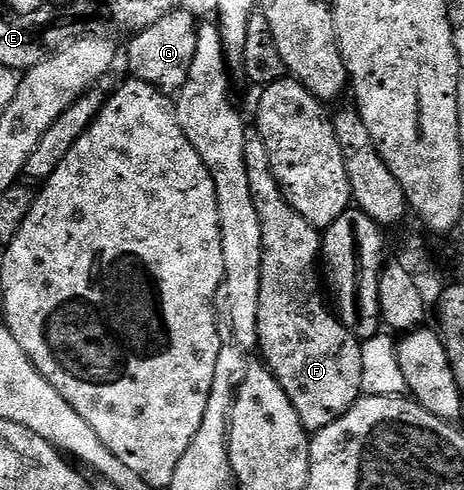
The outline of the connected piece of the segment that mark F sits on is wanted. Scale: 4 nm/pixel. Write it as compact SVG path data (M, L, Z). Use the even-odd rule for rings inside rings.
M249 128L245 131L245 159L247 160L247 182L251 184L251 200L255 200L255 208L257 209L259 220L261 221L261 235L263 236L263 250L261 252L261 287L259 288L259 324L257 325L257 345L259 347L259 354L265 357L262 358L264 365L268 366L269 371L277 377L279 384L283 388L283 392L287 392L287 396L291 400L295 412L299 412L299 420L305 425L305 429L310 432L316 432L327 428L327 424L339 420L360 398L362 398L363 352L361 351L361 342L343 325L341 319L338 318L336 313L331 309L327 298L327 303L325 303L325 298L321 295L323 282L319 277L319 259L321 258L322 231L312 226L307 220L303 220L303 216L299 216L299 212L295 212L295 208L291 208L291 204L283 196L283 192L275 180L275 172L271 172L271 156L267 156L267 144L263 140L263 136L255 128Z

